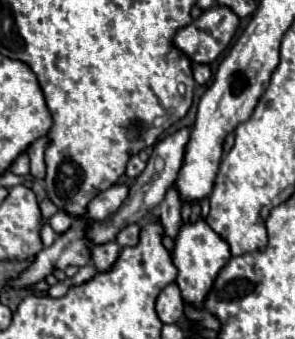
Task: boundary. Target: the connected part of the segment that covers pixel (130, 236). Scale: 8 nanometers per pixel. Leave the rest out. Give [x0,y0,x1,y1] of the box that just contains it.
[117,225,141,247]

